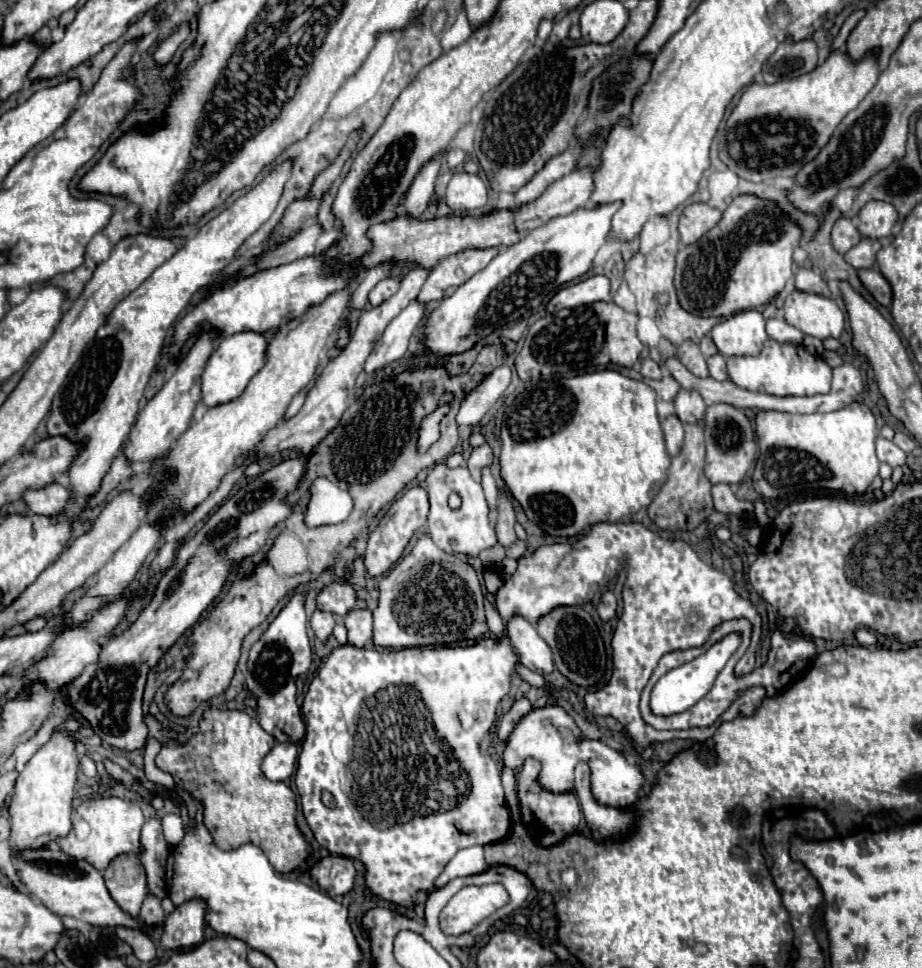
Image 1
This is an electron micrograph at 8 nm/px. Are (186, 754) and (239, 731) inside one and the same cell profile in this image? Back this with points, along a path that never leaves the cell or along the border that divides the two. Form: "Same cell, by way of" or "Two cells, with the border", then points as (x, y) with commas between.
Same cell, by way of (220, 750), (238, 745)

